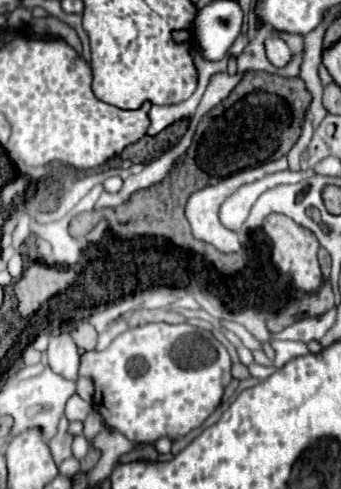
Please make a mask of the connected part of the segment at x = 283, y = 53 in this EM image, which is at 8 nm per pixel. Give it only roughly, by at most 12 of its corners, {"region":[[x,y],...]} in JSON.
{"region":[[268,38],[266,56],[274,66],[290,60],[284,40]]}

